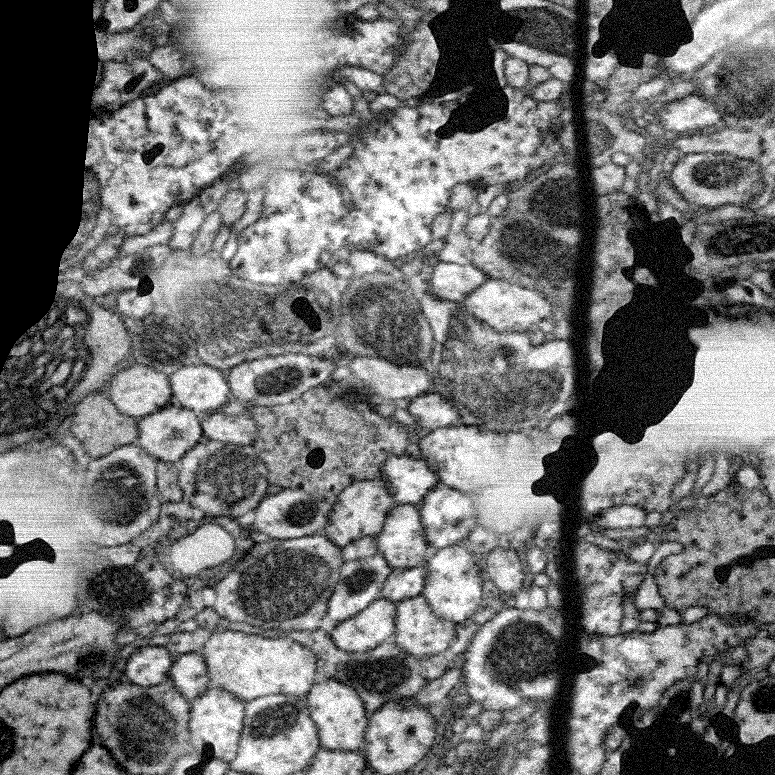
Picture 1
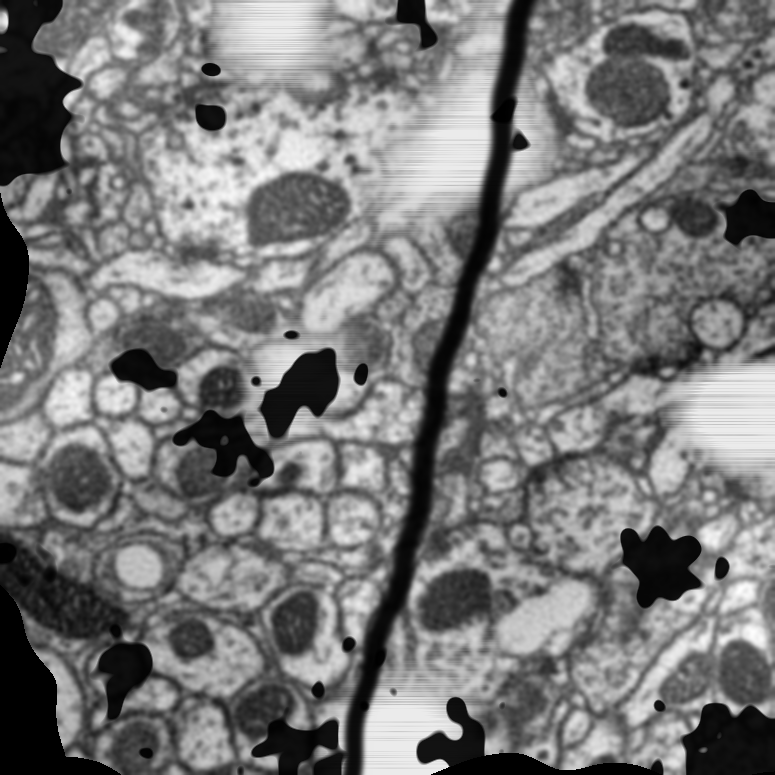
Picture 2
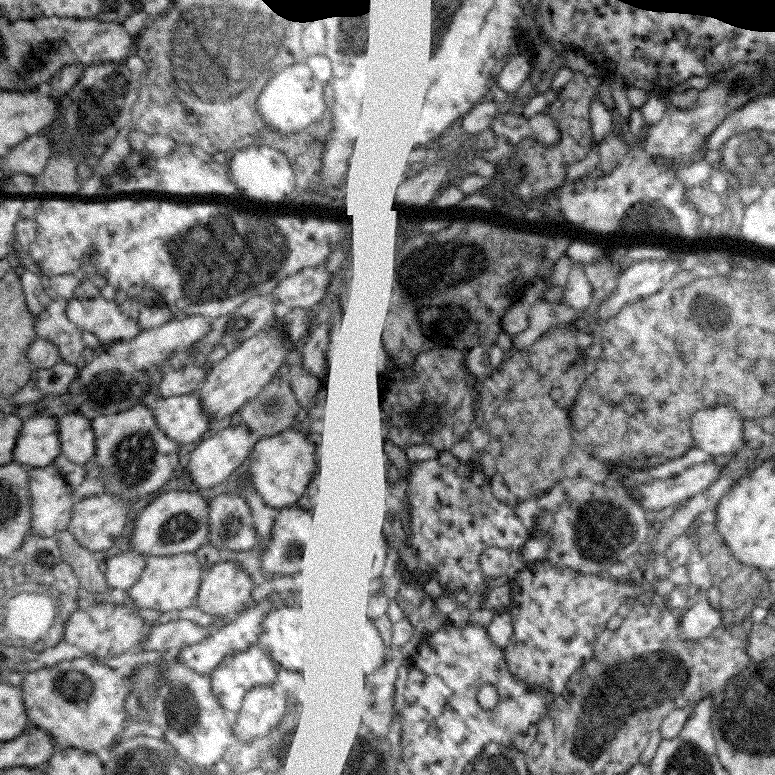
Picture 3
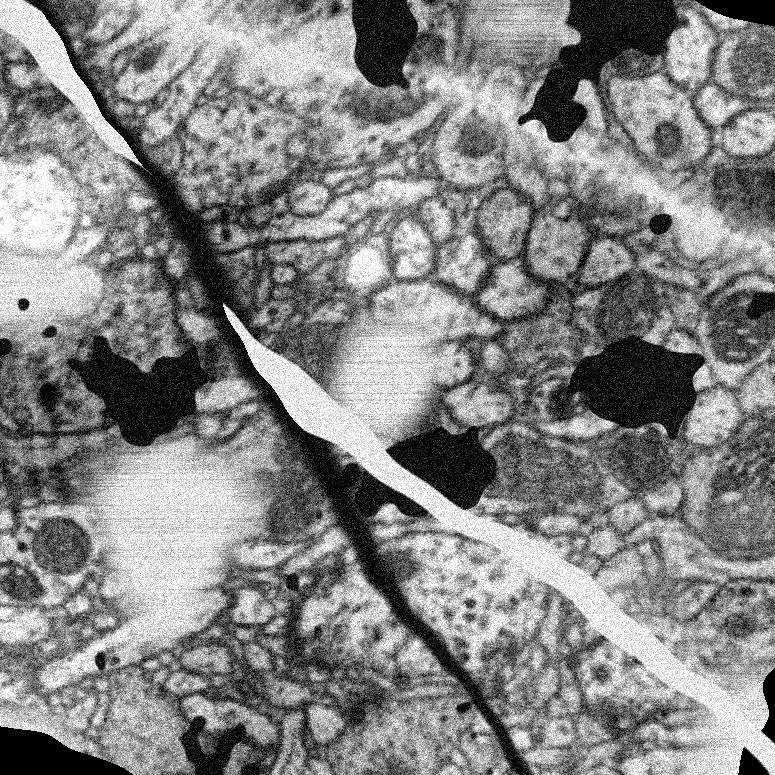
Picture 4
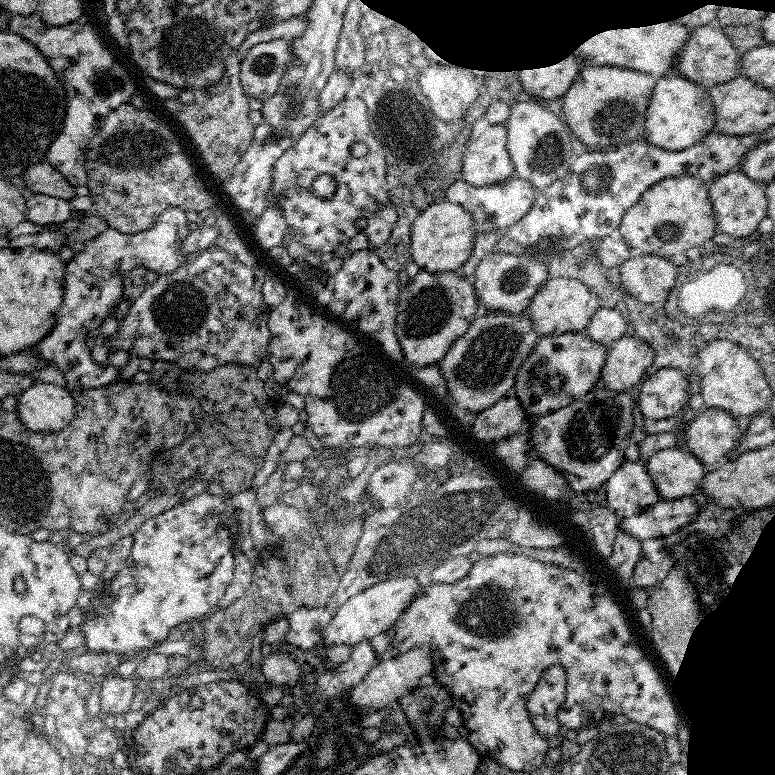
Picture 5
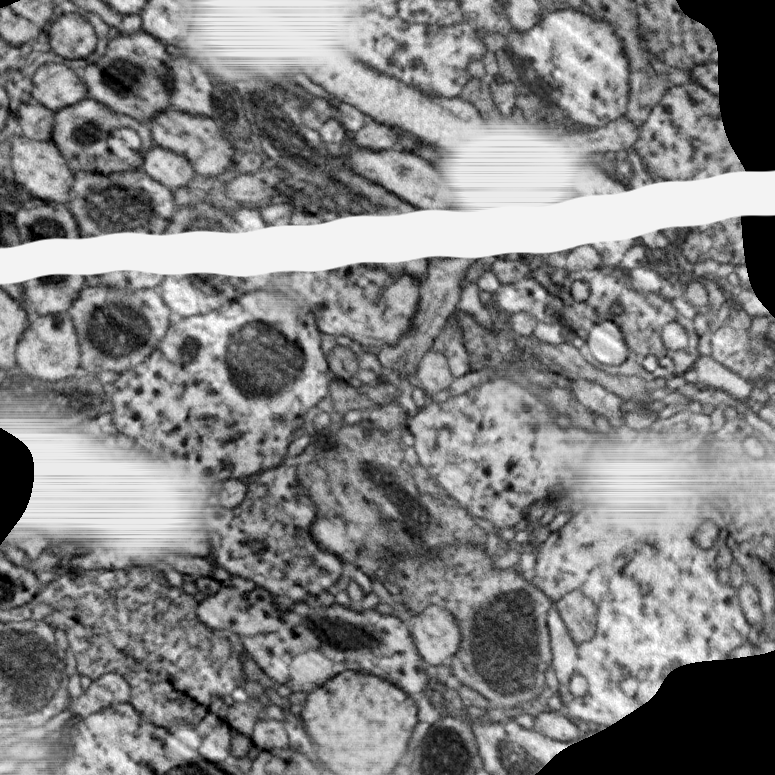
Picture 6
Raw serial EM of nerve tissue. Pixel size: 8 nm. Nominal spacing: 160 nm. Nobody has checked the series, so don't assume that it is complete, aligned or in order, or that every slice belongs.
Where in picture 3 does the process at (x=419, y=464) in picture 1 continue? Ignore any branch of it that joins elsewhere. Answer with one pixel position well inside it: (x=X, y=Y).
(x=177, y=521)

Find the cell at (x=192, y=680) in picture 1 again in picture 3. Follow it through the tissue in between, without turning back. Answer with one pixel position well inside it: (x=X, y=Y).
(x=35, y=748)

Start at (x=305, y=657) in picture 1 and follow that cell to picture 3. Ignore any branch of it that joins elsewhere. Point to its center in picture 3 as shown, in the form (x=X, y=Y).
(x=84, y=703)

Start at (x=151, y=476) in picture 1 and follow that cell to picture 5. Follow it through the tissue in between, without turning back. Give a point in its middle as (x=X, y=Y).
(x=710, y=434)

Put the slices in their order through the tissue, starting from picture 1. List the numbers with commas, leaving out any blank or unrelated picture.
1, 4, 2, 3, 5, 6

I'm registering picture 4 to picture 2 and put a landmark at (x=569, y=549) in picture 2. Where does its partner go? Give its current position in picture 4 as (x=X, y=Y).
(x=268, y=117)

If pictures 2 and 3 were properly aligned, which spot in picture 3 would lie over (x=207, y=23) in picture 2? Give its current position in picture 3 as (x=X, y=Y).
(x=162, y=94)

